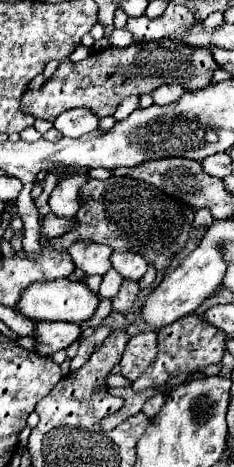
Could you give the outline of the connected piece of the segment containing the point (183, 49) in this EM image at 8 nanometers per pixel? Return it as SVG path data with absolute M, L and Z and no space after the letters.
M157 40L157 42L135 42L127 48L109 48L89 54L83 62L63 60L55 74L39 88L27 90L21 98L21 110L33 118L55 120L65 110L83 106L95 112L99 118L111 116L121 100L129 94L151 94L163 84L181 84L189 90L201 90L211 82L217 64L211 52L201 48L185 46L179 40Z

